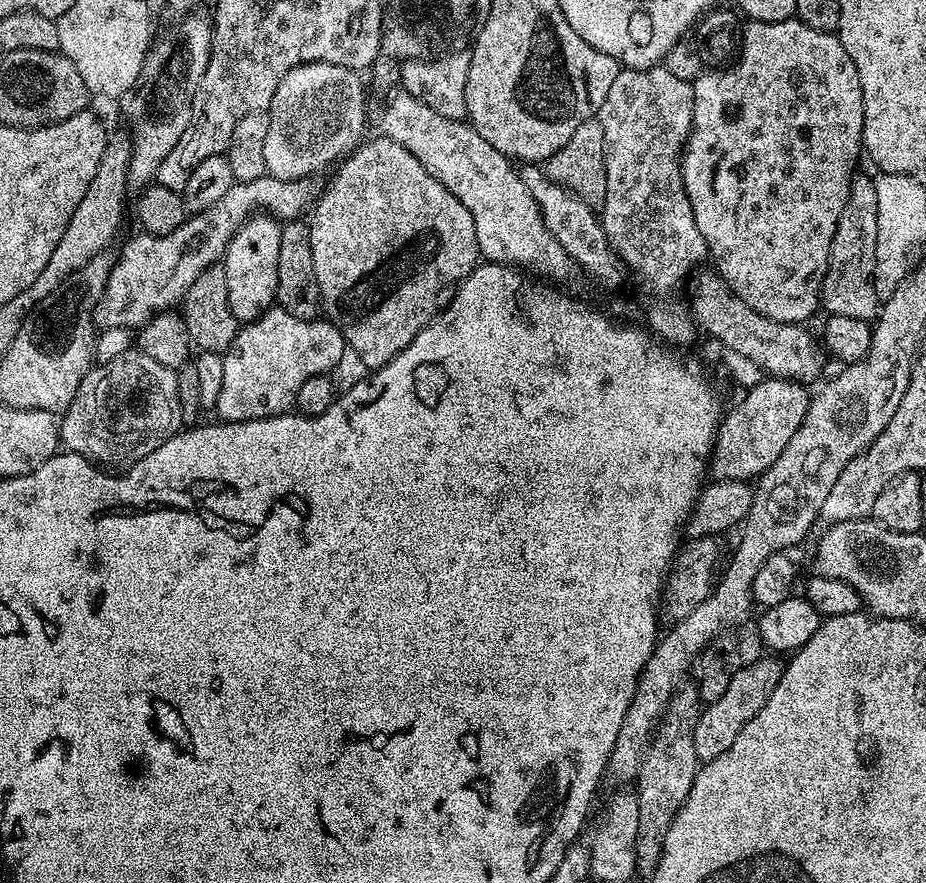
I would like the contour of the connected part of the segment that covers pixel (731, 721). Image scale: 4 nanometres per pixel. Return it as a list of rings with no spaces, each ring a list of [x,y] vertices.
[[[764,654],[761,660],[756,660],[753,664],[745,663],[736,671],[734,678],[730,678],[730,686],[726,686],[722,698],[707,705],[700,713],[698,726],[694,726],[694,750],[697,761],[707,762],[718,758],[718,754],[726,754],[726,750],[734,746],[734,738],[738,738],[742,726],[746,726],[746,722],[750,722],[750,718],[754,718],[754,714],[758,714],[758,710],[766,706],[770,694],[774,694],[774,686],[778,686],[784,666],[783,659]]]

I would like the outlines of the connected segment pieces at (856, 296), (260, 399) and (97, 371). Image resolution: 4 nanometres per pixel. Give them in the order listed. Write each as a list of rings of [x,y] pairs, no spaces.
[[[853,175],[850,194],[846,198],[842,218],[838,220],[838,230],[834,232],[834,238],[830,246],[830,262],[820,287],[820,303],[825,309],[828,307],[827,311],[833,316],[846,314],[850,318],[872,322],[879,316],[882,303],[881,293],[876,291],[873,284],[875,254],[877,253],[878,203],[875,179],[871,175],[869,177],[860,175]]]
[[[273,306],[268,311],[263,312],[256,320],[245,323],[240,331],[236,333],[234,342],[229,346],[227,352],[223,353],[224,365],[222,366],[222,390],[218,393],[218,402],[216,403],[214,412],[220,416],[221,421],[233,424],[234,422],[246,422],[247,420],[261,420],[267,416],[282,416],[293,411],[296,395],[298,390],[302,390],[302,386],[306,386],[306,382],[310,382],[310,378],[315,376],[327,376],[331,373],[332,368],[338,364],[338,360],[342,355],[344,348],[344,335],[336,328],[336,325],[327,318],[317,318],[315,320],[307,320],[306,318],[294,318],[294,314],[290,314],[284,308]]]
[[[139,350],[122,354],[114,358],[114,362],[96,364],[89,368],[88,373],[82,378],[70,406],[64,409],[58,423],[60,443],[67,451],[76,456],[84,456],[97,466],[127,470],[181,431],[182,417],[176,373],[173,369],[162,366],[162,362],[154,362],[154,358]]]

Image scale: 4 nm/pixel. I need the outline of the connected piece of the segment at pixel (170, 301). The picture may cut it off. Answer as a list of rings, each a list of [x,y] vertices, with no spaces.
[[[265,174],[262,178],[254,178],[254,182],[237,182],[230,190],[226,190],[223,198],[218,198],[214,206],[204,212],[193,212],[170,234],[149,236],[139,234],[133,240],[124,244],[120,257],[115,257],[108,281],[104,287],[102,298],[96,304],[94,319],[97,325],[109,328],[122,326],[123,328],[139,329],[151,316],[157,312],[175,309],[183,301],[184,295],[194,286],[194,278],[202,274],[202,270],[213,267],[223,257],[228,249],[228,243],[234,238],[236,231],[251,218],[261,212],[281,222],[287,222],[300,217],[315,205],[321,191],[321,185],[316,185],[315,179],[283,180]]]

